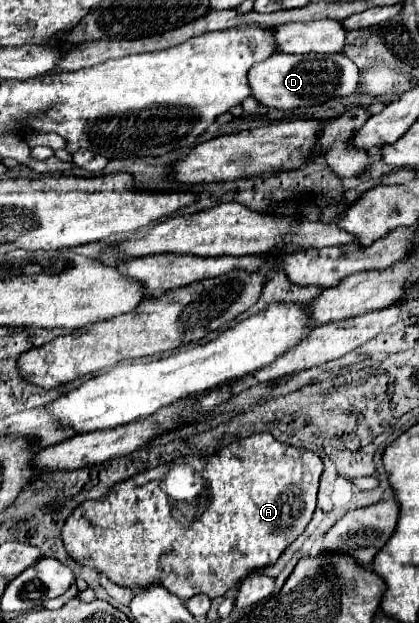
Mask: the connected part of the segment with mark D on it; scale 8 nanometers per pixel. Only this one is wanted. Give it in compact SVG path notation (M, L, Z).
M275 53L265 61L255 63L249 73L251 95L265 107L289 111L297 107L311 107L325 103L331 97L349 95L359 83L357 65L343 53L305 53L305 55L287 55Z

